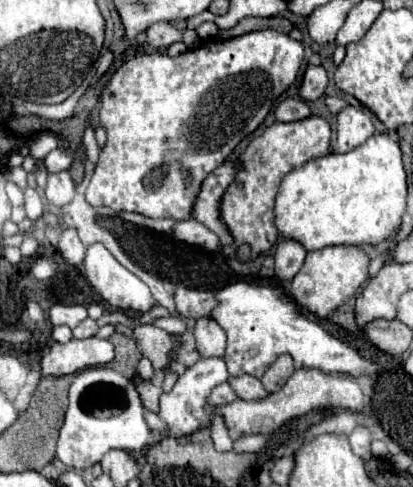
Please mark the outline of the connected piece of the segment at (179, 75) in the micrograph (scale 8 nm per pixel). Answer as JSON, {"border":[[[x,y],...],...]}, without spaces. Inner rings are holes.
{"border":[[[273,30],[245,36],[203,40],[199,48],[179,56],[165,52],[139,52],[125,60],[101,92],[99,122],[107,130],[107,142],[87,188],[87,202],[113,210],[139,212],[149,218],[187,220],[193,200],[209,172],[219,168],[237,144],[255,132],[277,98],[295,82],[303,62],[303,44]]]}

